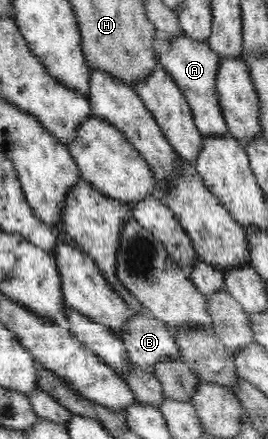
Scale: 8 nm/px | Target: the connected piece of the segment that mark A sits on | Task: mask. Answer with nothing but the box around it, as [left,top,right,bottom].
[158,33,228,136]

